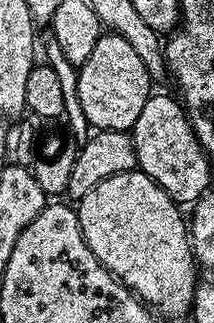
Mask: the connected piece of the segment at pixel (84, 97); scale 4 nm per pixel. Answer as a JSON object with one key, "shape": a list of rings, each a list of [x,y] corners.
{"shape":[[[107,31],[100,35],[97,47],[93,47],[89,59],[77,70],[77,95],[90,128],[130,131],[137,123],[137,115],[141,115],[141,107],[145,107],[153,95],[153,79],[149,71],[145,71],[145,63],[141,63],[137,51],[133,51],[121,35]]]}

